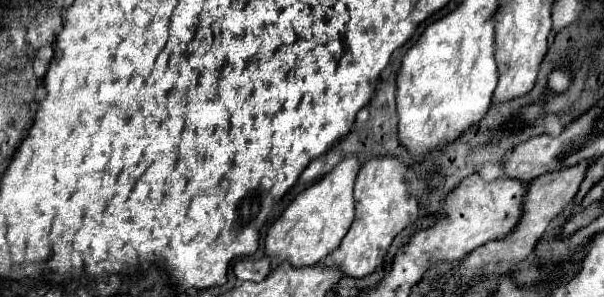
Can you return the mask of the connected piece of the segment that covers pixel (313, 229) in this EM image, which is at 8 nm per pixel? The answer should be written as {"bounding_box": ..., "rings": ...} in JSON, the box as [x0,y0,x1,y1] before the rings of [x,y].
{"bounding_box":[264,156,360,268],"rings":[[[348,156],[330,174],[300,192],[282,212],[280,228],[274,226],[268,230],[264,242],[266,256],[276,264],[290,262],[294,268],[304,268],[320,264],[332,250],[336,250],[354,222],[352,186],[358,170],[360,162],[354,156]]]}

